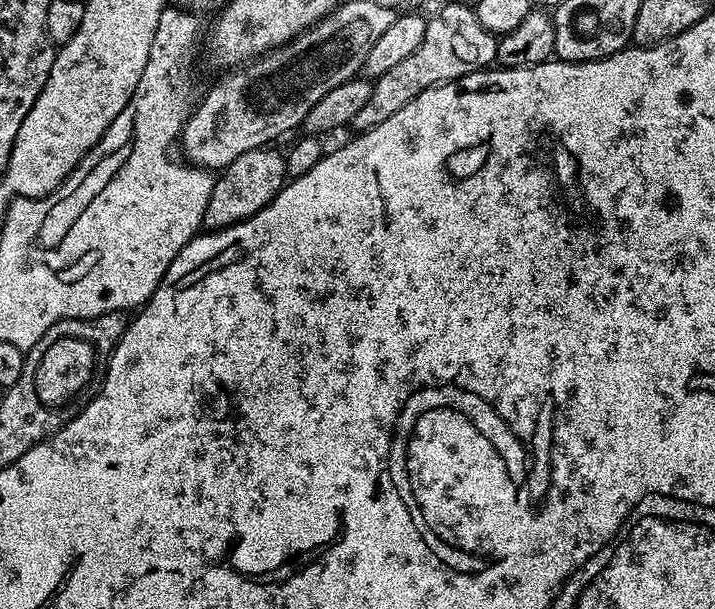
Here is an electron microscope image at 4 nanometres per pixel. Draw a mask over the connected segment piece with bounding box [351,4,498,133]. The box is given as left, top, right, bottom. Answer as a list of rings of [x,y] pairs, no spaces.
[[[448,4],[440,8],[436,16],[427,17],[426,38],[422,38],[418,50],[410,54],[398,66],[386,70],[386,74],[375,77],[372,93],[366,106],[354,114],[351,127],[357,133],[368,132],[374,126],[386,122],[386,118],[398,114],[402,106],[414,102],[418,94],[430,90],[447,80],[460,80],[466,74],[487,69],[496,59],[496,33],[486,30],[478,22],[475,11],[464,4]]]

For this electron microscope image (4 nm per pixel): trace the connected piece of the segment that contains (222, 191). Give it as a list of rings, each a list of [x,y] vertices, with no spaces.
[[[271,147],[255,148],[242,154],[227,168],[215,177],[210,194],[210,202],[206,202],[206,214],[203,227],[208,230],[229,228],[232,224],[240,224],[250,218],[258,210],[262,210],[286,183],[284,171],[285,153],[271,152]]]

